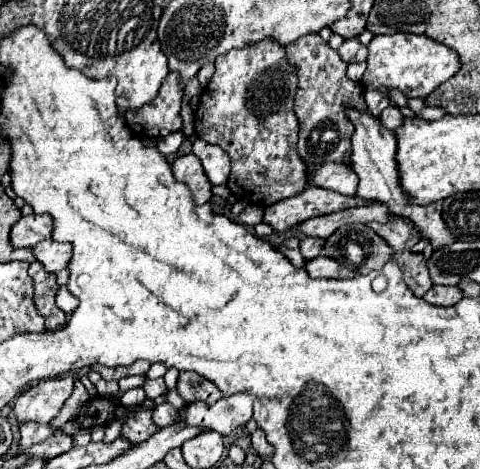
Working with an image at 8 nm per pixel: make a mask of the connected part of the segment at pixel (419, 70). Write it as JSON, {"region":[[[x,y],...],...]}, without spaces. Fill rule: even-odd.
{"region":[[[414,33],[376,35],[368,45],[368,69],[362,77],[362,85],[370,89],[394,87],[406,97],[426,97],[440,83],[448,81],[460,69],[460,57],[450,47]]]}

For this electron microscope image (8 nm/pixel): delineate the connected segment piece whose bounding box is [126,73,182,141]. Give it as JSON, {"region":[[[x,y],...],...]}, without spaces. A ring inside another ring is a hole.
{"region":[[[170,73],[164,85],[160,87],[156,99],[136,111],[128,111],[126,123],[138,137],[158,141],[182,127],[180,105],[182,105],[182,89],[178,83],[178,75]]]}

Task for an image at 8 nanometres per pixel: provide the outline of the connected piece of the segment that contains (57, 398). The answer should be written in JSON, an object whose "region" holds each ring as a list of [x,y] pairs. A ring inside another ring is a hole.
{"region":[[[60,377],[40,381],[38,385],[24,391],[16,403],[14,413],[18,425],[22,423],[50,423],[62,409],[64,401],[70,397],[74,387],[74,377]]]}

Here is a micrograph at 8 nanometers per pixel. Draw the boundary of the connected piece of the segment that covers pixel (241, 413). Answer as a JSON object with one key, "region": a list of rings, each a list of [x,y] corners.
{"region":[[[234,393],[218,399],[216,403],[186,403],[178,411],[176,423],[214,429],[218,433],[232,435],[252,419],[254,397],[248,393]]]}

